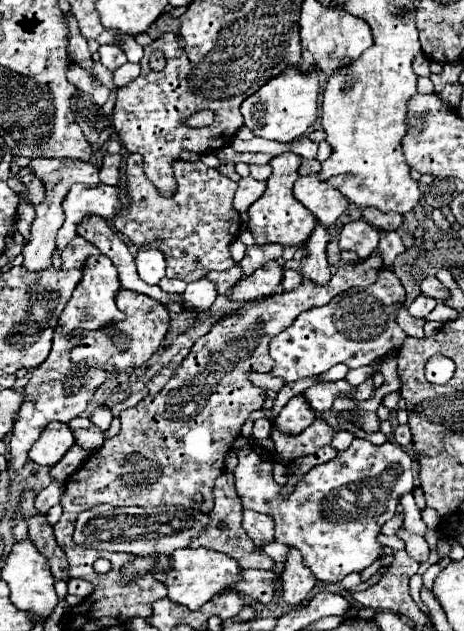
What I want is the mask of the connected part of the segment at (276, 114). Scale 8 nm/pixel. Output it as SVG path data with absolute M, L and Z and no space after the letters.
M291 65L281 75L261 85L259 91L255 91L251 97L247 97L241 103L241 113L245 117L245 125L255 135L263 139L287 143L303 137L317 119L317 95L319 95L319 79L315 69L303 73L299 67Z

